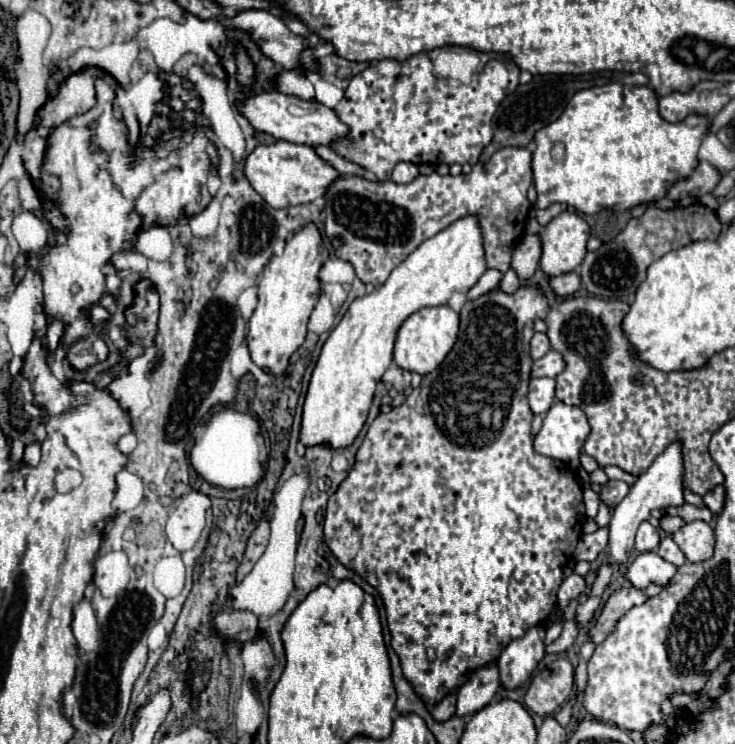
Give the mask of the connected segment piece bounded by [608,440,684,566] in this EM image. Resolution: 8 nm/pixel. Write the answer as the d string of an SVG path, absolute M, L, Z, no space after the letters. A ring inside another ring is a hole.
M676 440L672 442L654 462L652 466L638 476L638 480L634 482L634 486L630 488L628 496L616 506L616 510L612 512L612 522L608 526L610 530L610 554L608 554L608 562L610 564L624 564L628 562L630 558L630 552L634 550L634 536L636 536L636 530L638 526L648 520L650 516L650 510L658 508L666 508L666 506L682 506L684 504L684 498L682 498L682 490L684 490L684 484L682 484L682 478L684 478L684 458L682 458L682 442Z

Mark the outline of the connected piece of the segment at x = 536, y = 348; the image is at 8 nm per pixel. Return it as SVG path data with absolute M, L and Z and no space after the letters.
M536 332L536 334L532 336L532 340L530 340L530 356L532 356L534 360L538 360L538 358L542 358L548 350L550 350L548 336L542 334L542 332Z

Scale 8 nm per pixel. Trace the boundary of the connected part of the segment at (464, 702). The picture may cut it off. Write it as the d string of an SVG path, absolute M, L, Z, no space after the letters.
M496 664L476 670L468 678L468 682L458 690L456 714L460 714L460 718L464 718L464 716L470 716L472 712L484 708L496 694L498 686L500 686L500 680L498 680Z

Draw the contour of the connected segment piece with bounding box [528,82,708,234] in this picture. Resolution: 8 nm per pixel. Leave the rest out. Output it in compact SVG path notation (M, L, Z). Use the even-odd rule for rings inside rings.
M606 84L594 86L588 90L580 90L572 96L564 114L544 126L544 130L536 132L536 150L532 154L532 172L534 186L538 192L538 200L532 206L528 218L528 232L538 234L540 224L536 220L536 210L544 210L554 202L568 204L582 214L596 214L600 210L628 210L642 202L658 200L666 194L666 184L670 186L674 180L686 178L692 174L698 164L698 146L708 132L708 120L702 116L688 116L678 124L670 124L658 114L658 102L654 90L648 86L626 86L626 84ZM562 142L566 148L566 156L562 162L552 158L554 144Z

